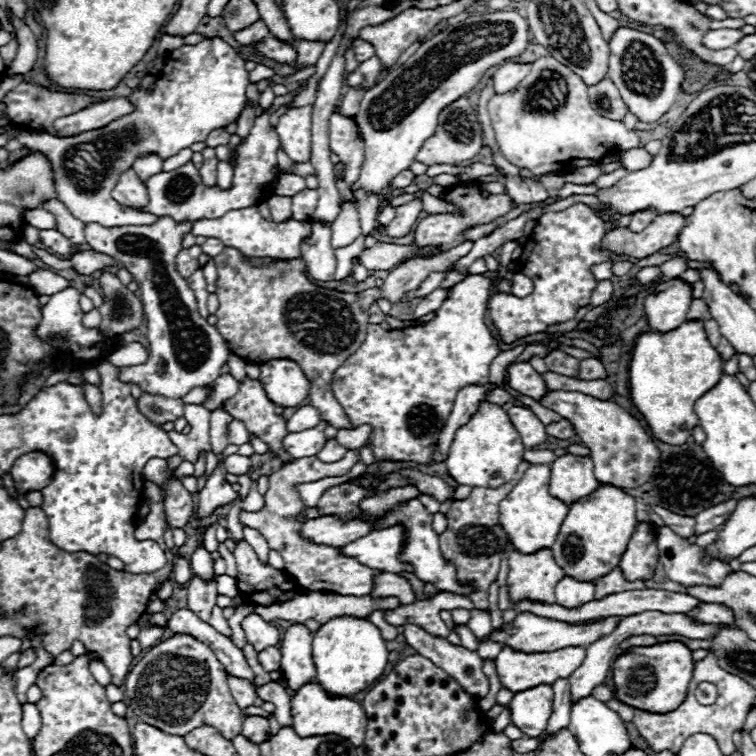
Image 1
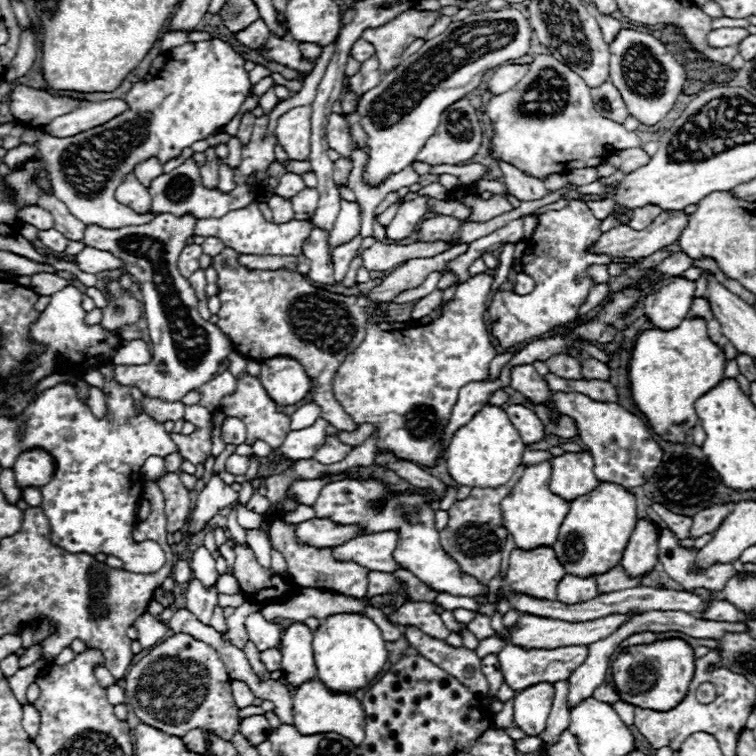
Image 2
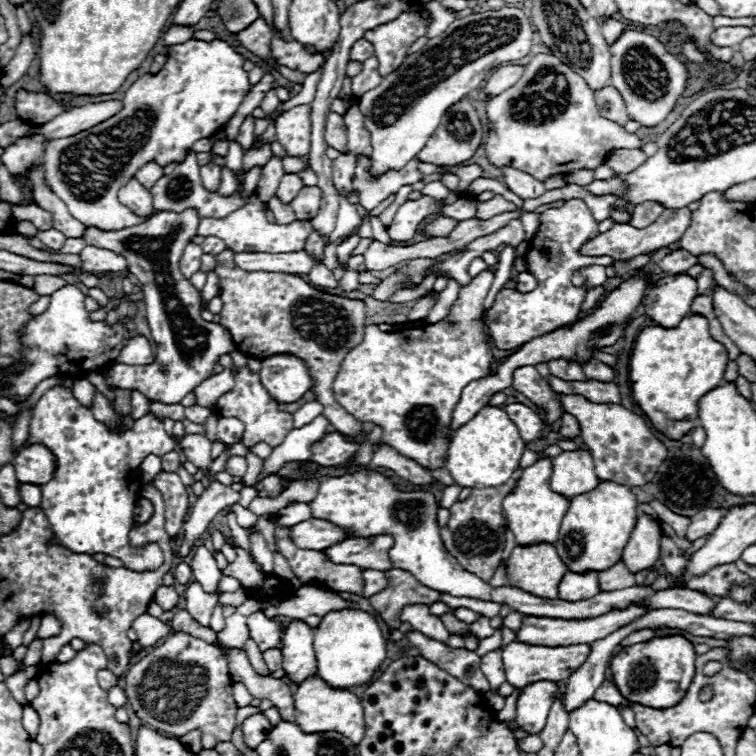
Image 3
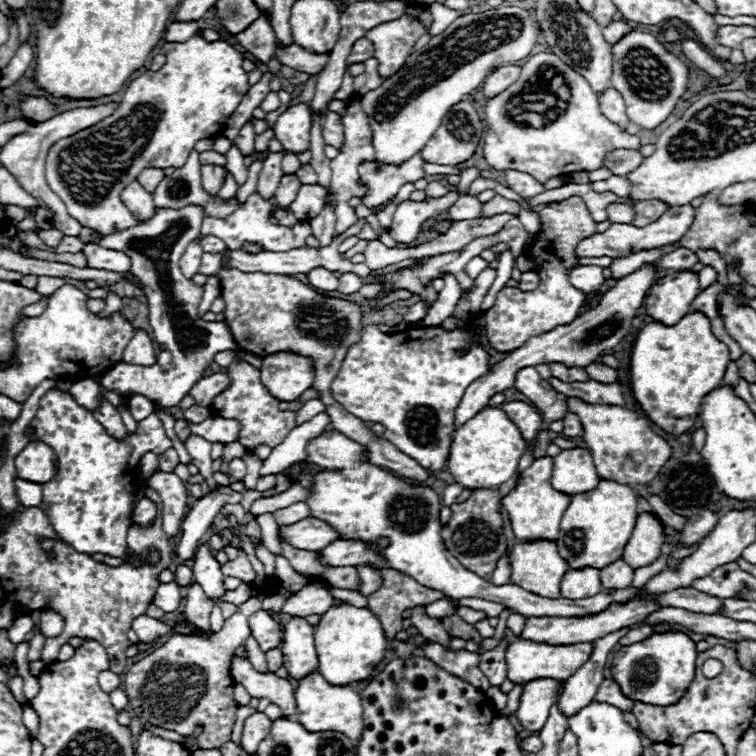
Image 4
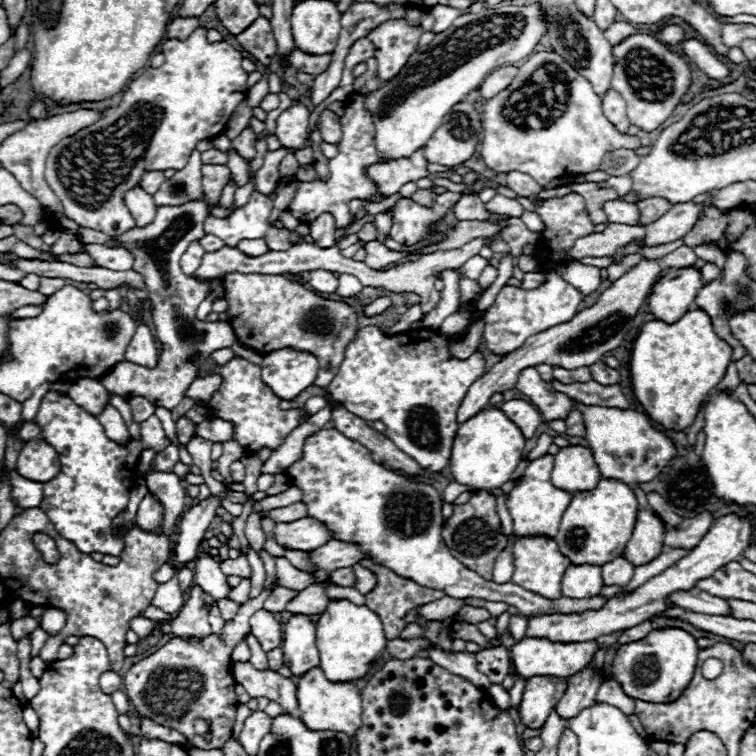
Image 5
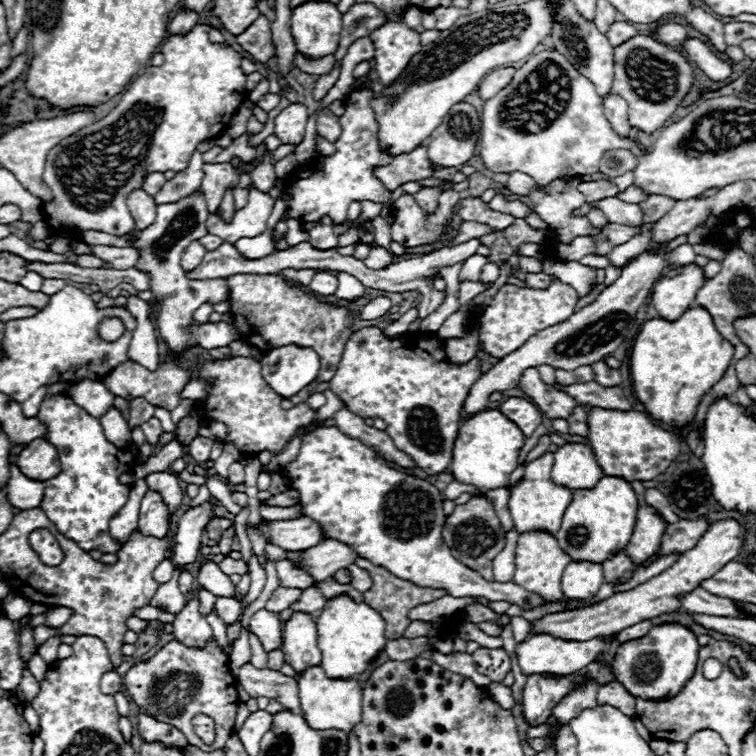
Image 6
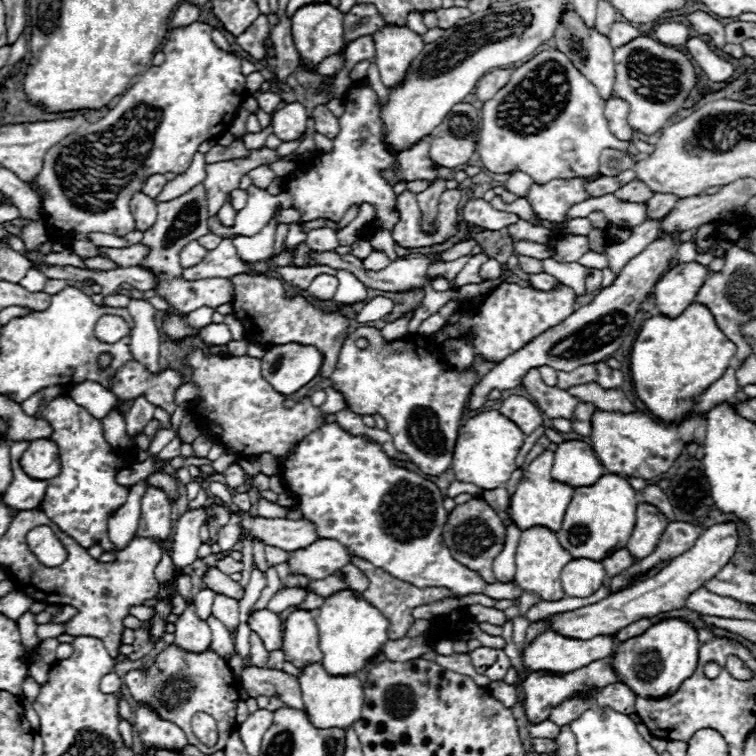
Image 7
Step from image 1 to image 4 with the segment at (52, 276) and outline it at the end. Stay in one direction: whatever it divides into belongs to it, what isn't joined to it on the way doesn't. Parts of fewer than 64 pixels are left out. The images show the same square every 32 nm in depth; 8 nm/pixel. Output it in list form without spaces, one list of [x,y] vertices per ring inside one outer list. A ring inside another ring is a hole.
[[[44,276],[44,278],[38,278],[38,290],[42,296],[50,296],[52,292],[56,292],[60,286],[64,286],[64,278],[50,278],[50,276]]]

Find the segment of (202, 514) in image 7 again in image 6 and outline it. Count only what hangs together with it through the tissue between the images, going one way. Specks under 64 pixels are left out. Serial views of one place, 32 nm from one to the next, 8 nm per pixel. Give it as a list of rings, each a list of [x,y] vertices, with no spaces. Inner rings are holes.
[[[202,504],[198,508],[190,508],[188,512],[182,514],[182,518],[174,526],[172,534],[172,562],[178,568],[184,568],[190,562],[196,562],[198,550],[202,546],[200,534],[202,528],[208,526],[212,520],[214,504]]]

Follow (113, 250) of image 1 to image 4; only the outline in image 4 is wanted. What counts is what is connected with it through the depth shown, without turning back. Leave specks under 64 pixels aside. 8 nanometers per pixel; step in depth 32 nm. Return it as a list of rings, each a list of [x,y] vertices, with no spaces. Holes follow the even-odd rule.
[[[188,204],[180,210],[160,208],[150,222],[128,228],[120,234],[108,234],[100,242],[100,246],[108,246],[112,250],[124,250],[132,258],[130,270],[142,282],[142,290],[148,300],[152,336],[160,344],[154,366],[134,366],[121,361],[104,372],[100,382],[106,390],[118,394],[142,394],[154,404],[176,406],[188,394],[192,384],[204,376],[204,370],[212,362],[214,354],[236,346],[234,336],[224,322],[204,322],[198,318],[198,304],[202,300],[204,286],[196,286],[180,272],[178,266],[186,246],[202,238],[202,220],[204,210],[196,204]]]

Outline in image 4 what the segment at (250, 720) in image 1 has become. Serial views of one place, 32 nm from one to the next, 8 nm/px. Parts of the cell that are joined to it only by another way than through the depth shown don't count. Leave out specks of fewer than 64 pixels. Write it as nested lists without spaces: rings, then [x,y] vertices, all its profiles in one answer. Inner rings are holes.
[[[254,712],[250,718],[246,718],[244,722],[244,730],[242,730],[242,748],[248,754],[256,754],[258,744],[268,736],[272,726],[272,720],[264,714],[264,712]]]

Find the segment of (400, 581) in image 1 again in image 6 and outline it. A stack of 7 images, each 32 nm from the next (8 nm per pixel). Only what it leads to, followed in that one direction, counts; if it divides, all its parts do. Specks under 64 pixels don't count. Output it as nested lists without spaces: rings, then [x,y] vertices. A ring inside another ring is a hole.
[[[356,564],[348,566],[348,570],[350,570],[350,584],[352,584],[352,588],[356,588],[358,592],[362,592],[362,594],[364,594],[364,592],[372,586],[372,578],[368,576],[368,572],[366,572],[366,570],[358,568]]]

